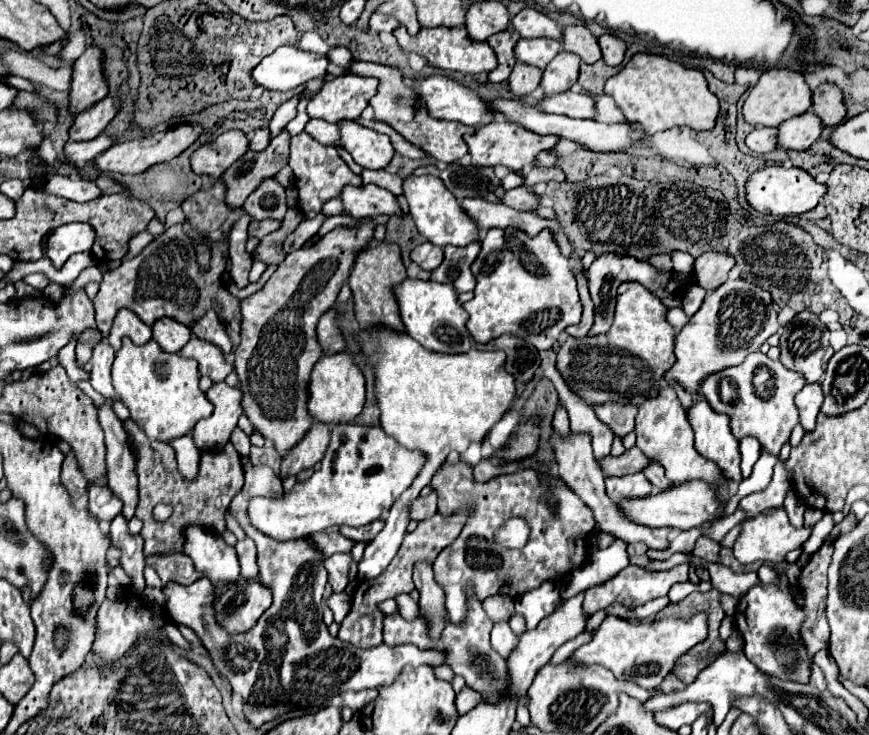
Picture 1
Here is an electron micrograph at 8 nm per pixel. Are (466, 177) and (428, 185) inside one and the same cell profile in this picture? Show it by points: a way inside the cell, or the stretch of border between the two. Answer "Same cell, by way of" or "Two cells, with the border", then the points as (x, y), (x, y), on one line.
Two cells, with the border (413, 174), (415, 176), (438, 176), (438, 179), (441, 179), (443, 184), (449, 189), (449, 192), (460, 201)

